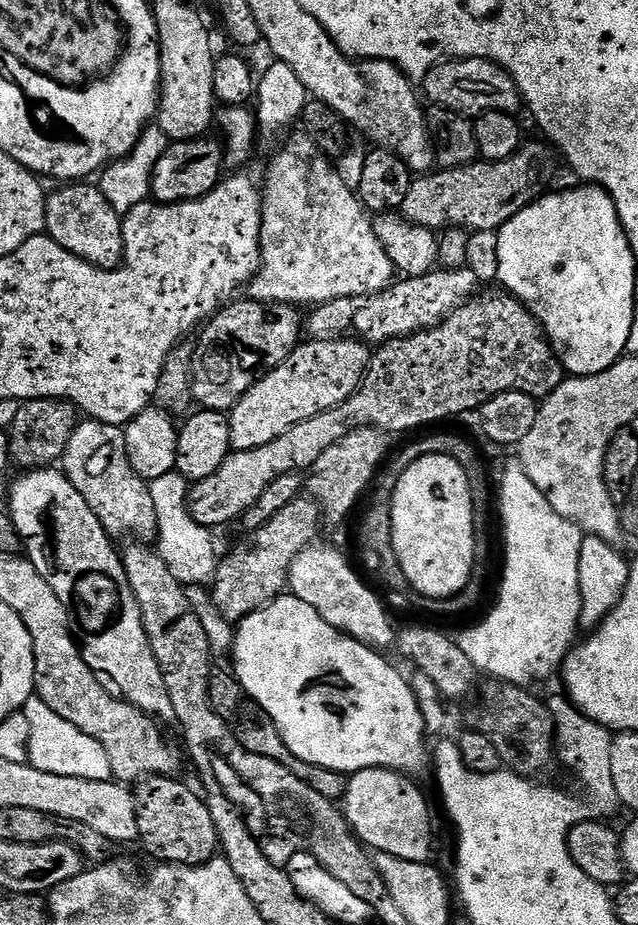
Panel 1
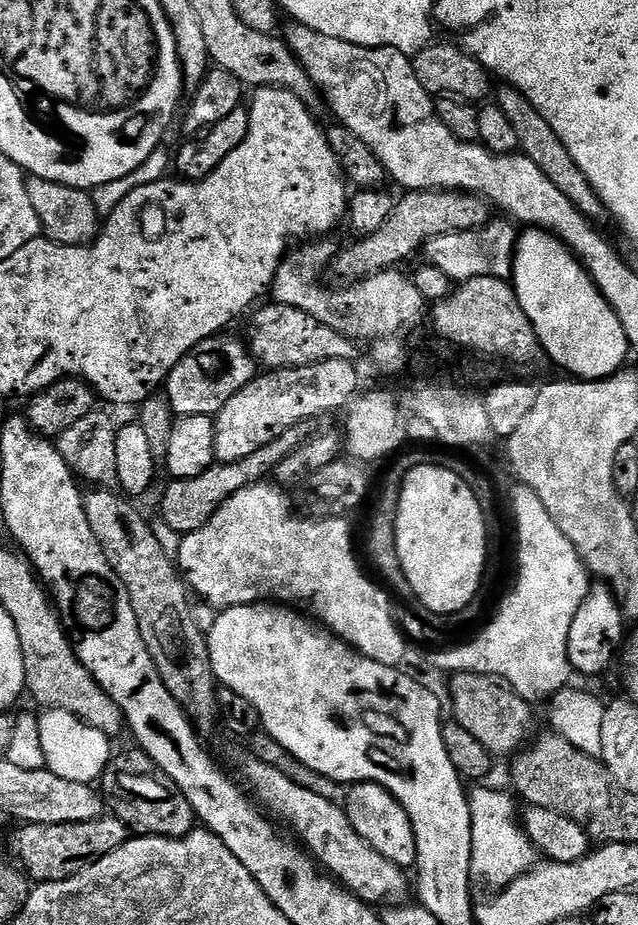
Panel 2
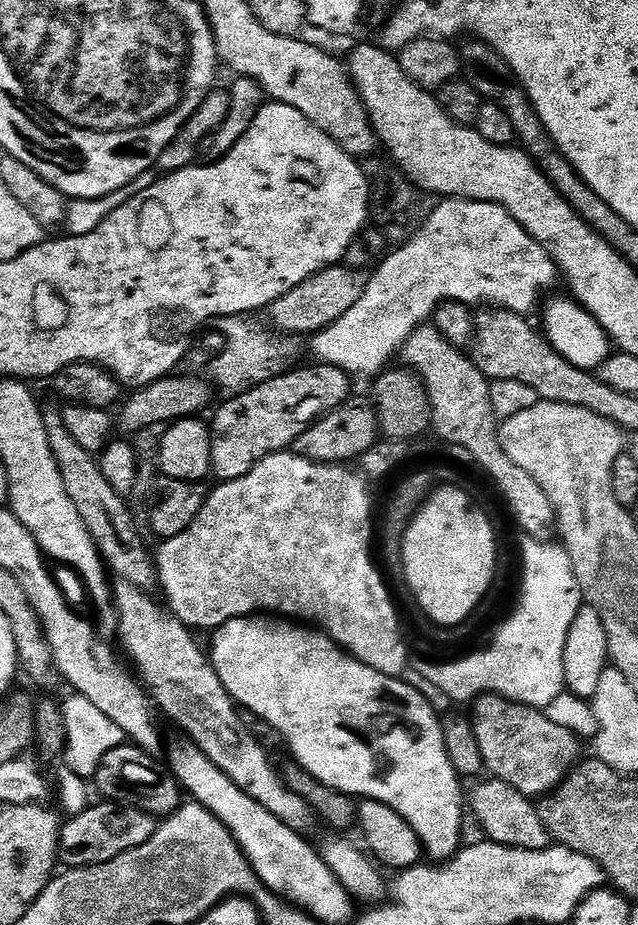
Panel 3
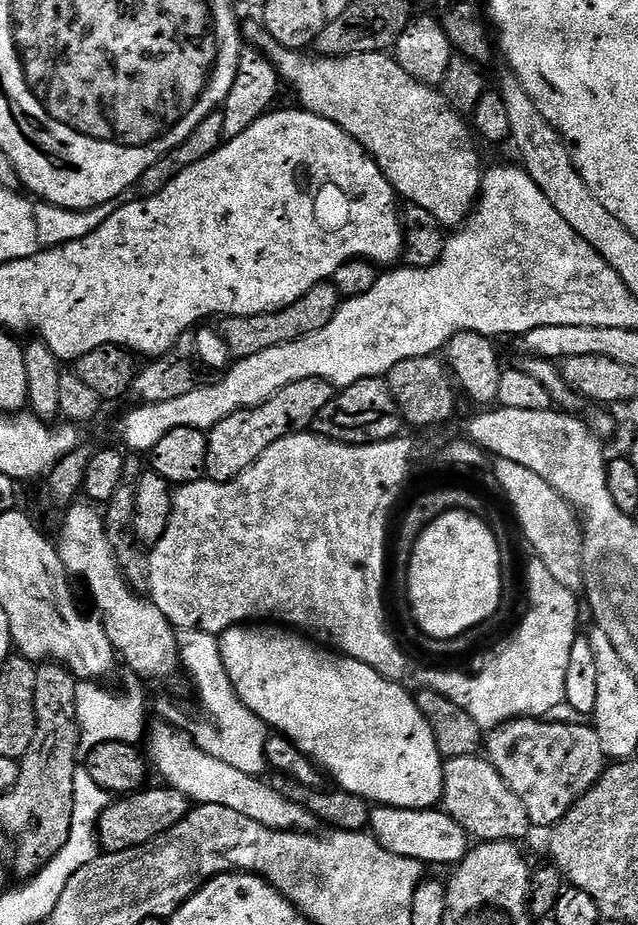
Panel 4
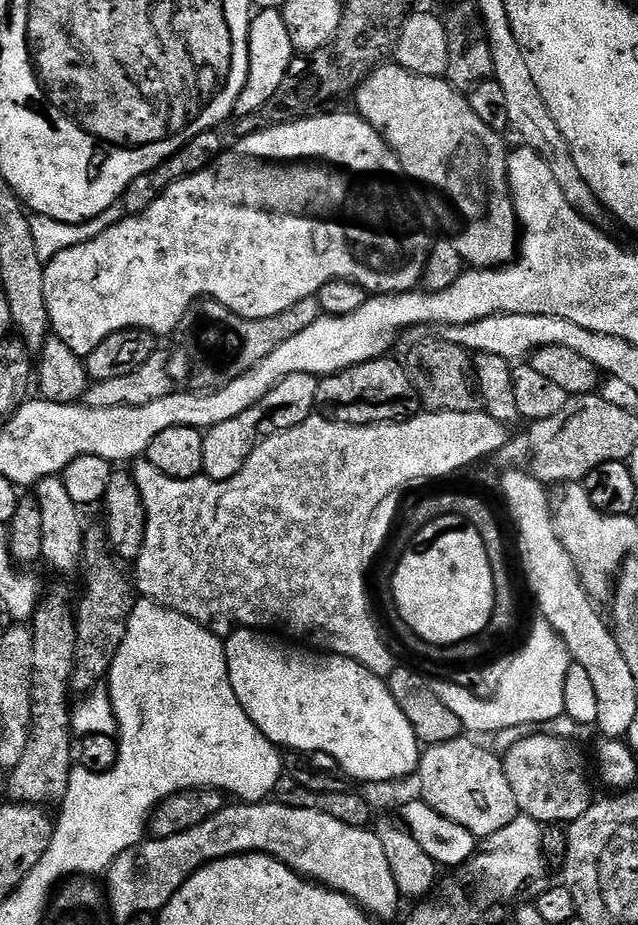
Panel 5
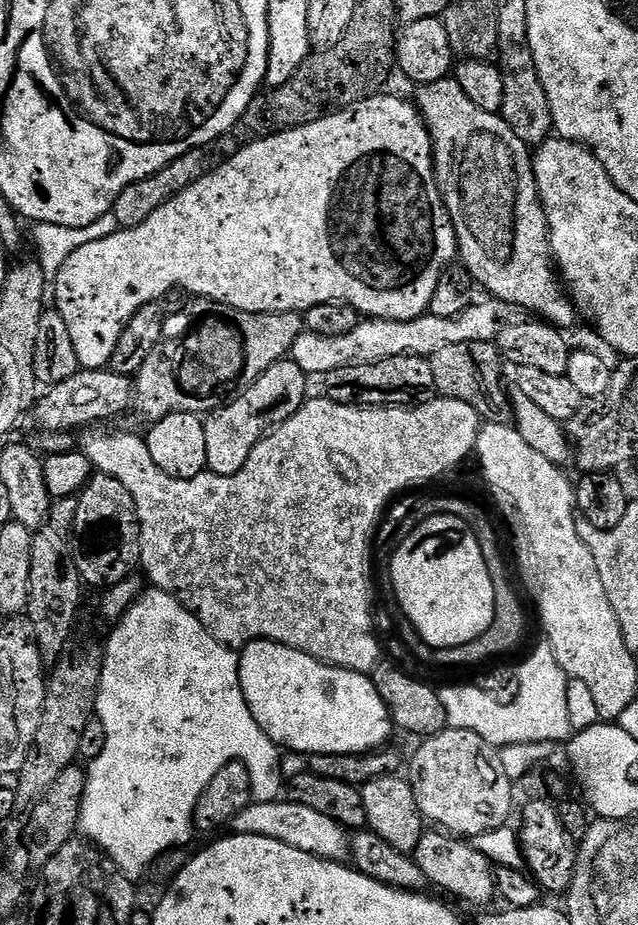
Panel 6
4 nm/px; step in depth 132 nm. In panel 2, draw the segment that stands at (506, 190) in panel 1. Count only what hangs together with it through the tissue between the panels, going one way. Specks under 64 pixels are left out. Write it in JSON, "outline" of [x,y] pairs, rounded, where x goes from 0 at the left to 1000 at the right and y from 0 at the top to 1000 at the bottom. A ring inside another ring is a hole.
{"outline":[[[676,203],[666,208],[635,206],[621,217],[618,227],[611,227],[611,236],[605,241],[586,249],[586,253],[560,258],[536,272],[528,271],[517,286],[522,294],[539,305],[563,305],[575,298],[588,298],[591,294],[605,294],[627,288],[652,271],[663,269],[671,261],[697,255],[707,251],[743,251],[763,242],[768,237],[768,222],[755,212],[743,212],[738,208],[697,208]]]}

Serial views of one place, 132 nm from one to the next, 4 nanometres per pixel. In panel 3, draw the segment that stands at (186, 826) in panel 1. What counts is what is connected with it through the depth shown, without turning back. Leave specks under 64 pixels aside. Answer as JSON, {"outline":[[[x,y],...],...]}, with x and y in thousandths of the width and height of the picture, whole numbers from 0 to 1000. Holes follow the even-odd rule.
{"outline":[[[193,804],[172,811],[163,817],[150,834],[147,846],[152,848],[161,864],[177,868],[204,869],[221,872],[226,878],[246,884],[262,884],[284,872],[285,853],[274,840],[249,828],[234,814],[223,812],[208,804]]]}

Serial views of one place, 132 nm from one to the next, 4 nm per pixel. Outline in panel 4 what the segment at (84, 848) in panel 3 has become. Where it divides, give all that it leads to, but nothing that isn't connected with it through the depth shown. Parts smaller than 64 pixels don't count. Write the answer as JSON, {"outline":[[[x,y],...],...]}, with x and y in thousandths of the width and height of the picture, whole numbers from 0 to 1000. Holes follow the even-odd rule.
{"outline":[[[262,850],[251,852],[227,851],[224,854],[212,855],[182,863],[169,870],[169,875],[157,881],[150,891],[150,903],[154,912],[163,921],[190,921],[191,919],[210,919],[279,893],[285,884],[298,877],[298,867],[285,854],[273,854]]]}

